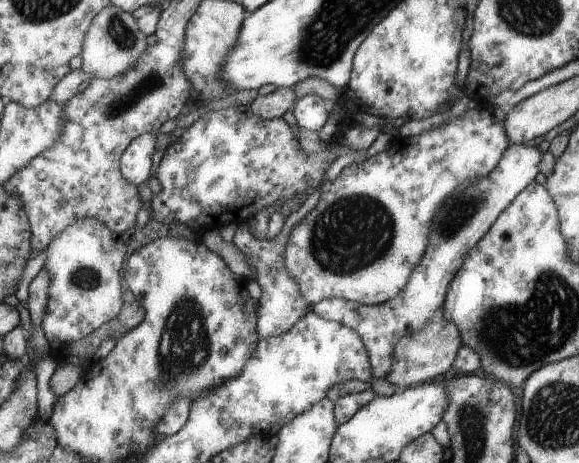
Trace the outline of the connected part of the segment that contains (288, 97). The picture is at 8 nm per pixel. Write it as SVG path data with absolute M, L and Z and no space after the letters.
M279 87L271 94L258 95L250 104L249 110L265 120L274 119L293 110L298 100L298 93L293 87Z

